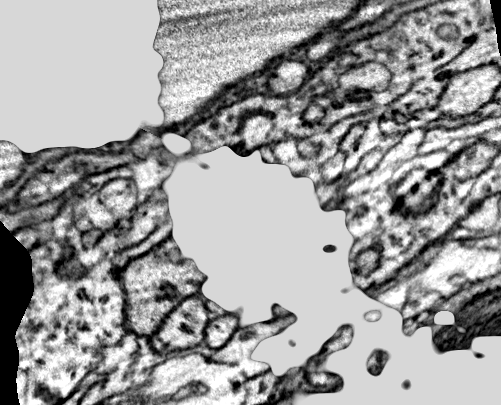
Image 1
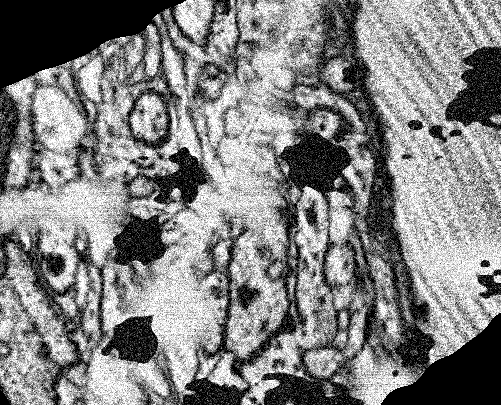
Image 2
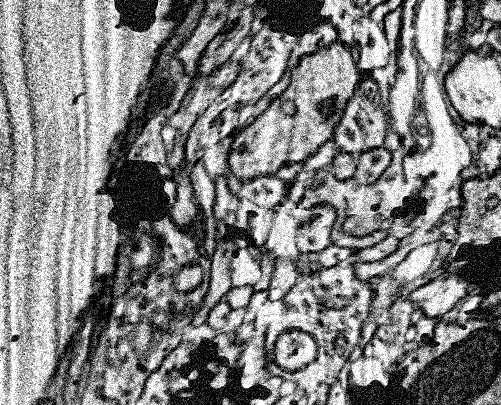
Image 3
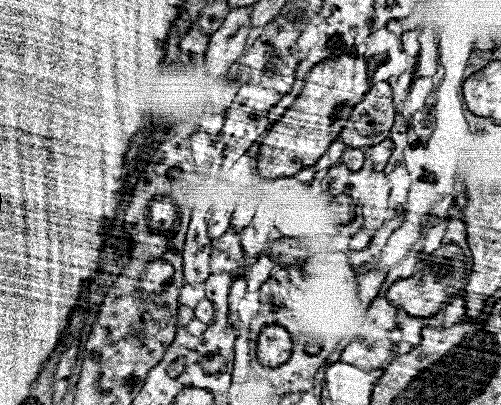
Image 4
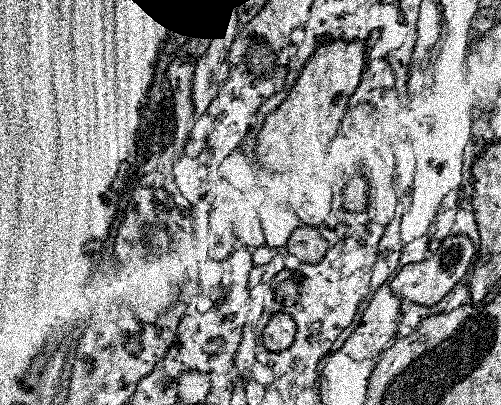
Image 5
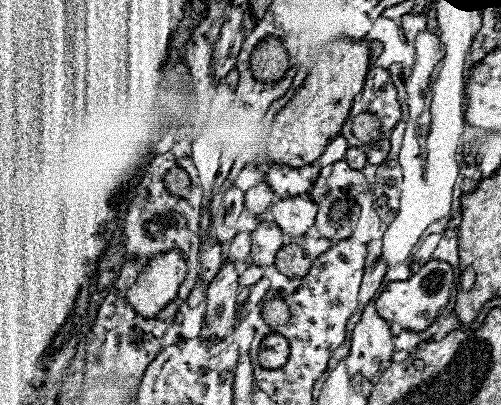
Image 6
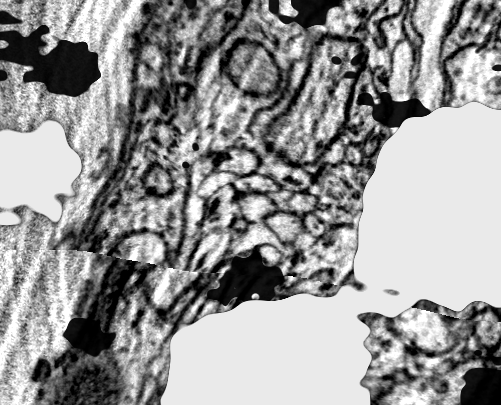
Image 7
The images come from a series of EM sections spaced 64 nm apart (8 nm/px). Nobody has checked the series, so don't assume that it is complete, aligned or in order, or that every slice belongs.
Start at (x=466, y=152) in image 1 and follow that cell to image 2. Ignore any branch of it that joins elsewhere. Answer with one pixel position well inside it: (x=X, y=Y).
(x=134, y=51)

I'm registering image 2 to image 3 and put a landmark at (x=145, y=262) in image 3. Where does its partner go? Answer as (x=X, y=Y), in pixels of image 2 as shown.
(x=332, y=70)

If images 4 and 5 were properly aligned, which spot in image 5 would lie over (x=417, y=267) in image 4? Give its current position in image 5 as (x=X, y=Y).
(x=427, y=252)

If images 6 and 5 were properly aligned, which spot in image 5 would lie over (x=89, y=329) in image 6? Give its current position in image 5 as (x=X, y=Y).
(x=82, y=334)

